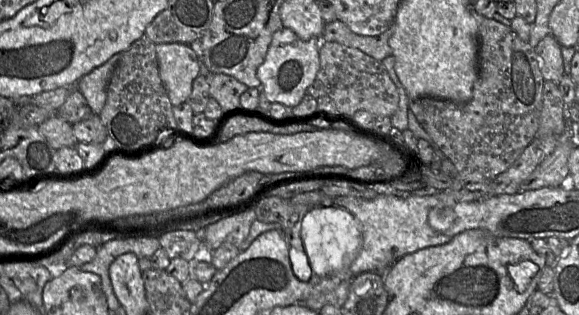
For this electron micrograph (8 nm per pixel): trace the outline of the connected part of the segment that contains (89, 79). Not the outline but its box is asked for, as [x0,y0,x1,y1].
[75,53,121,114]

